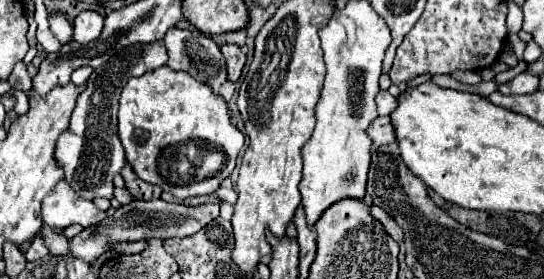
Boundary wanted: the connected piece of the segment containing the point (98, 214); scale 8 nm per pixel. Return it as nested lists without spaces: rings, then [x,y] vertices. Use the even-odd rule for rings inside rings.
[[[59,180],[59,184],[51,190],[51,196],[43,200],[43,222],[51,228],[67,228],[71,224],[81,224],[83,228],[99,226],[107,212],[97,210],[97,206],[91,200],[83,200],[73,192],[73,188]]]

